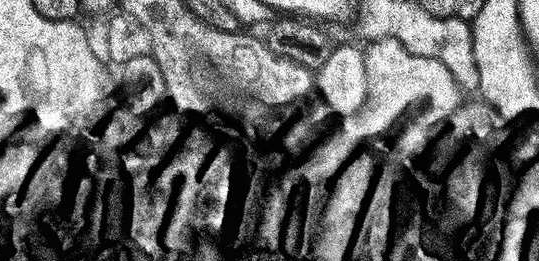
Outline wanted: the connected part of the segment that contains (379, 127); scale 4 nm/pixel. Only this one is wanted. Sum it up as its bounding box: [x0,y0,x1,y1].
[338,39,464,146]

